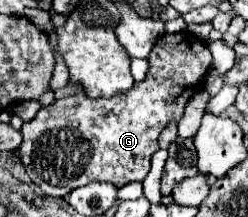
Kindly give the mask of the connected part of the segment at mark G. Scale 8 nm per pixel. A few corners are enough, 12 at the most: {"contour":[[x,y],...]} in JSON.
{"contour":[[165,33],[125,95],[41,107],[19,147],[45,195],[143,181],[211,51]]}

